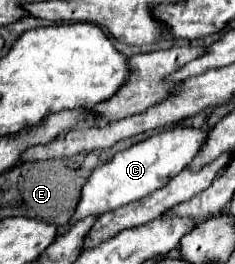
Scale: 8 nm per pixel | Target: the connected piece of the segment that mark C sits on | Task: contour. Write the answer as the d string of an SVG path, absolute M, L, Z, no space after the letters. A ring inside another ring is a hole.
M173 129L173 131L163 131L159 135L153 135L141 143L131 145L125 151L119 151L109 163L97 167L91 177L87 179L83 191L81 191L81 201L71 217L71 221L67 223L67 229L73 227L77 221L93 215L105 215L109 211L115 211L123 205L135 203L139 199L143 199L145 195L153 193L155 189L167 185L167 181L181 173L191 159L197 155L201 143L205 141L205 131L199 129Z

